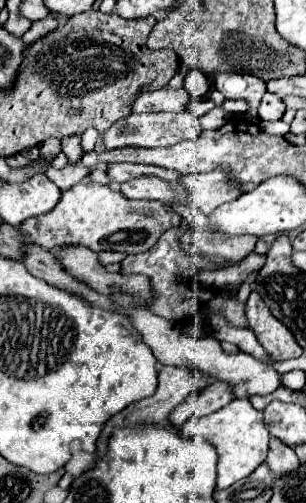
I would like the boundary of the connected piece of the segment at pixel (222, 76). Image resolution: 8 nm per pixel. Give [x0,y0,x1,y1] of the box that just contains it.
[213,73,265,117]

